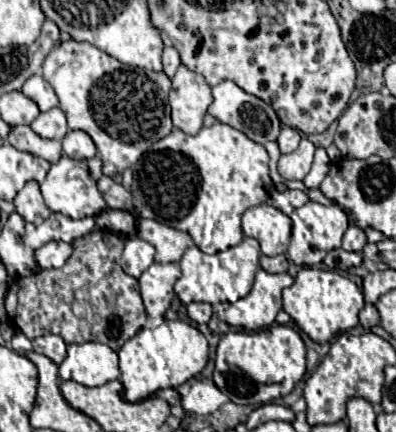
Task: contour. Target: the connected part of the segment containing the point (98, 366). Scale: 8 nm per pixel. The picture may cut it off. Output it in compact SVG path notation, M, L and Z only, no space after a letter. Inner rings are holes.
M101 342L69 344L67 358L59 366L59 376L83 386L103 386L119 378L117 352Z

